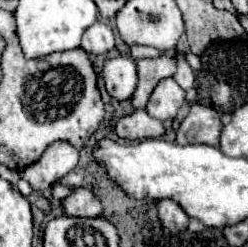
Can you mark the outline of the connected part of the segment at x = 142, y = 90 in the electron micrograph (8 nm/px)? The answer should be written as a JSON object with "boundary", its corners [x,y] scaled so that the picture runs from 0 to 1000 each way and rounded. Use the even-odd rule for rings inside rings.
{"boundary":[[[645,227],[629,243],[556,243],[548,267],[556,267],[556,348],[532,389],[532,437],[581,445],[629,340],[677,308],[702,308],[710,267],[677,227]]]}

